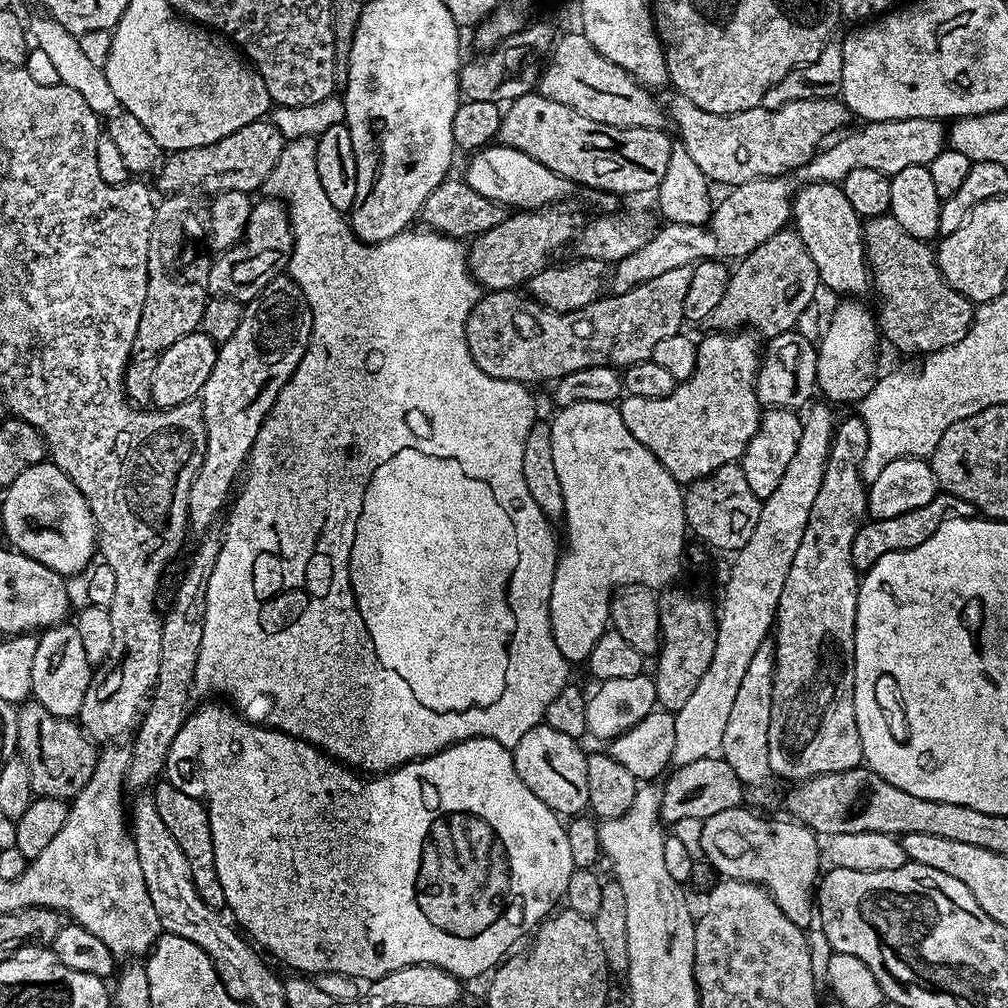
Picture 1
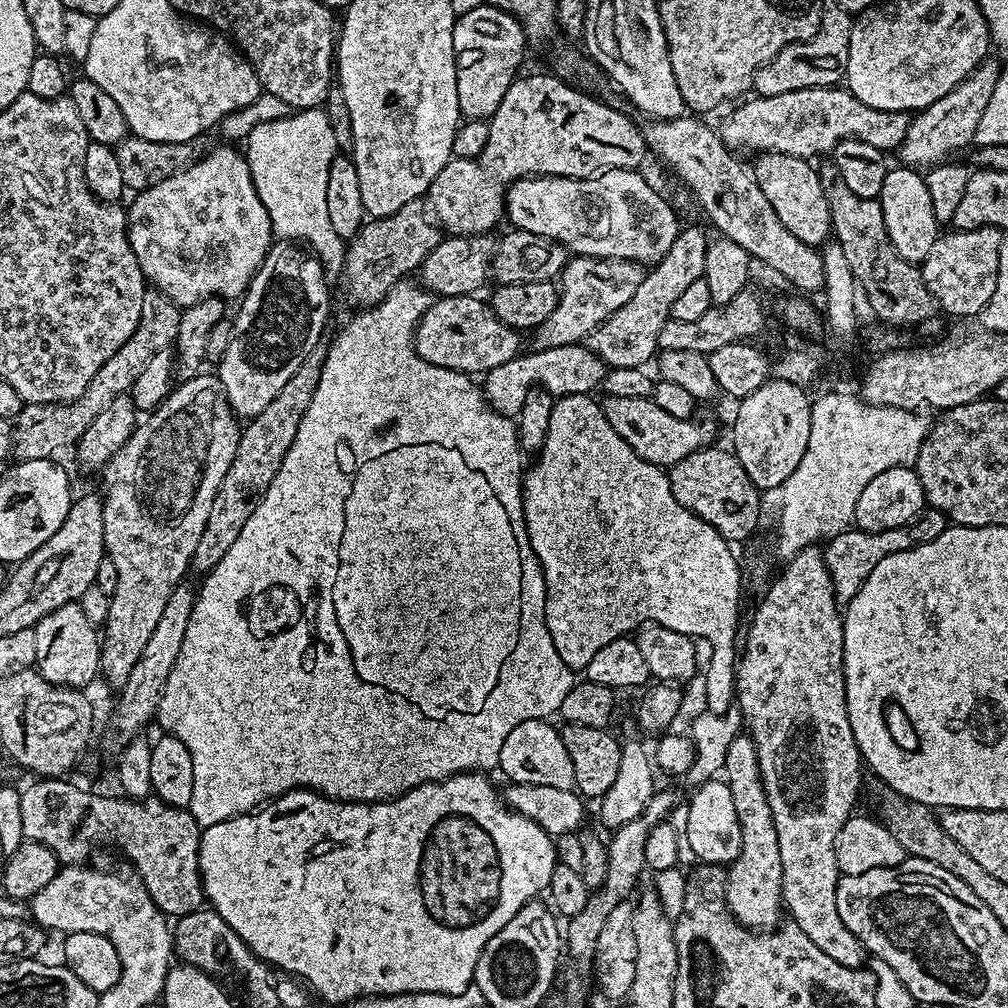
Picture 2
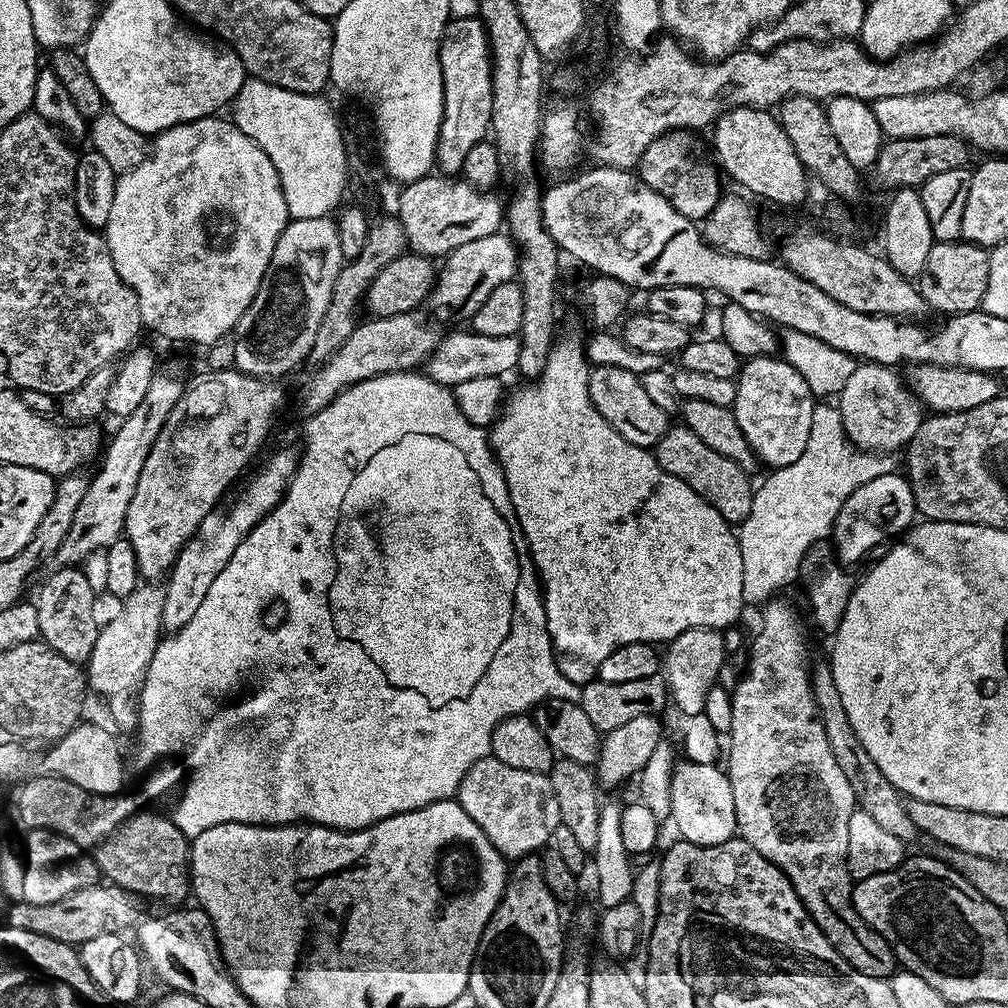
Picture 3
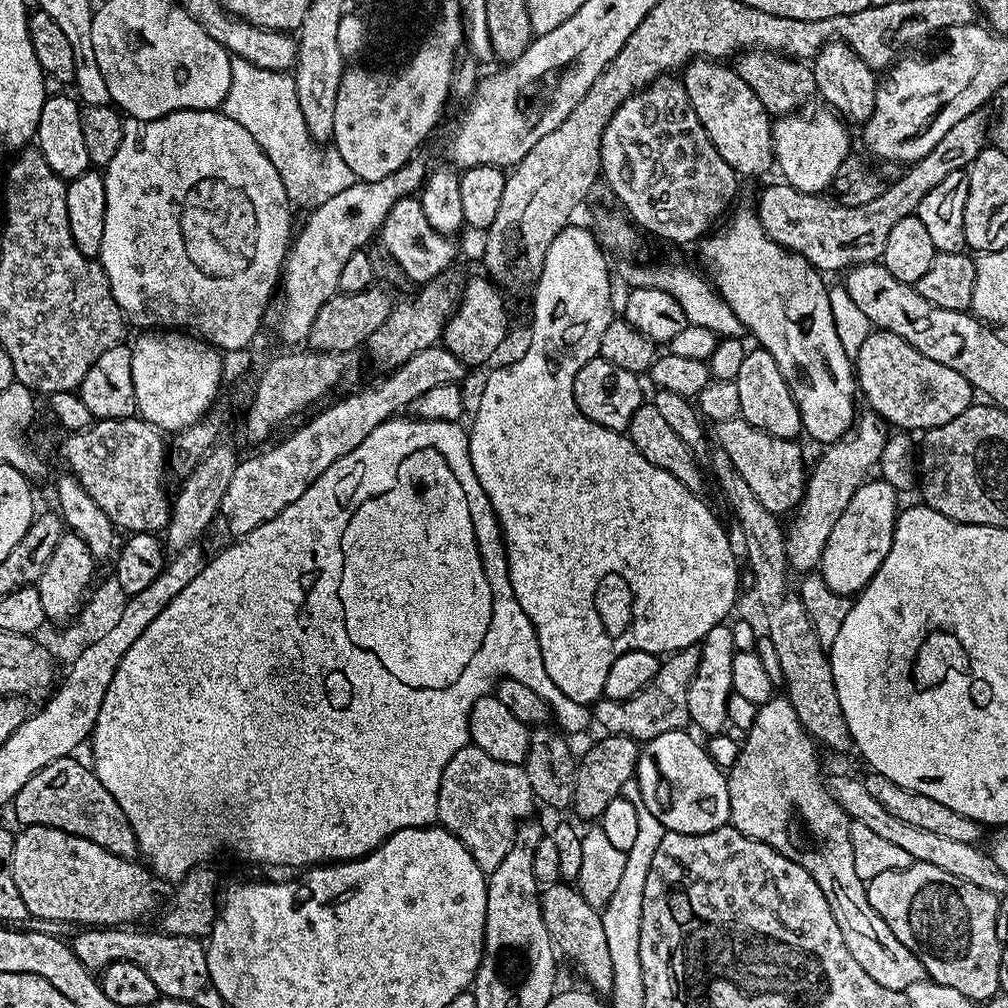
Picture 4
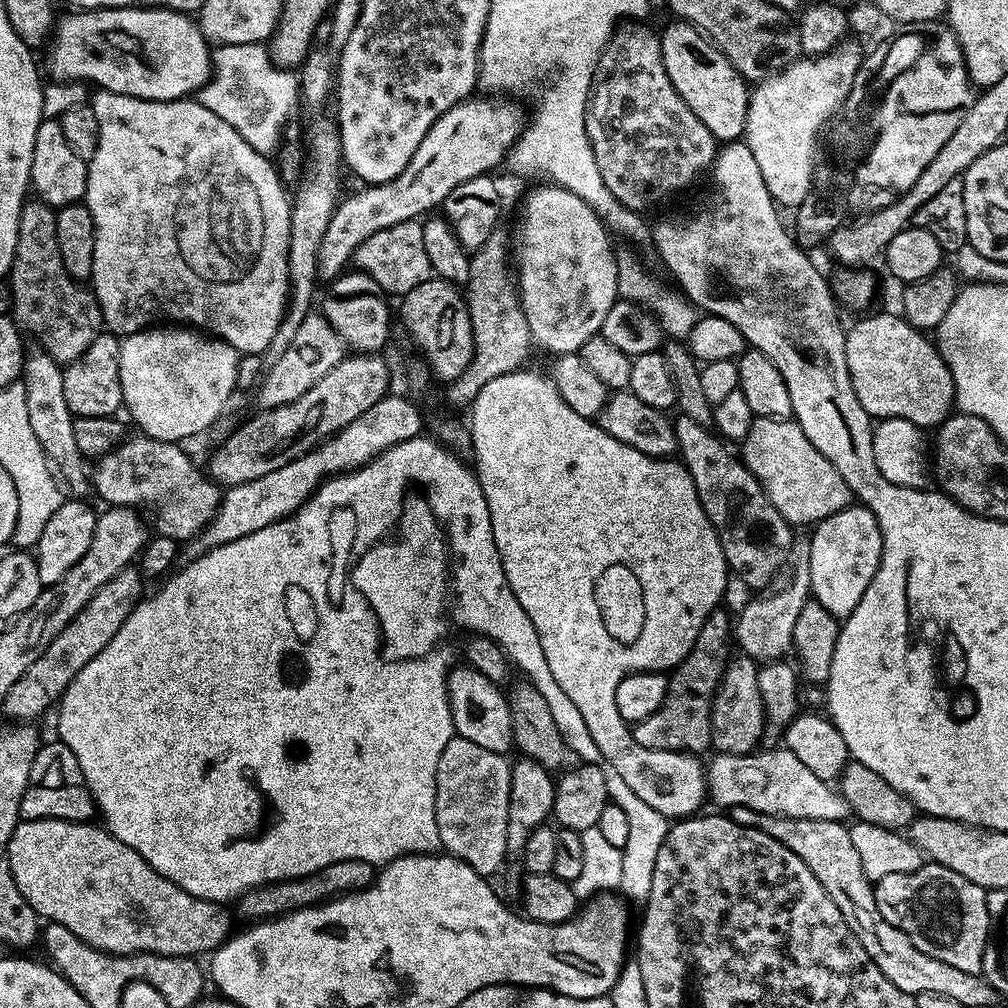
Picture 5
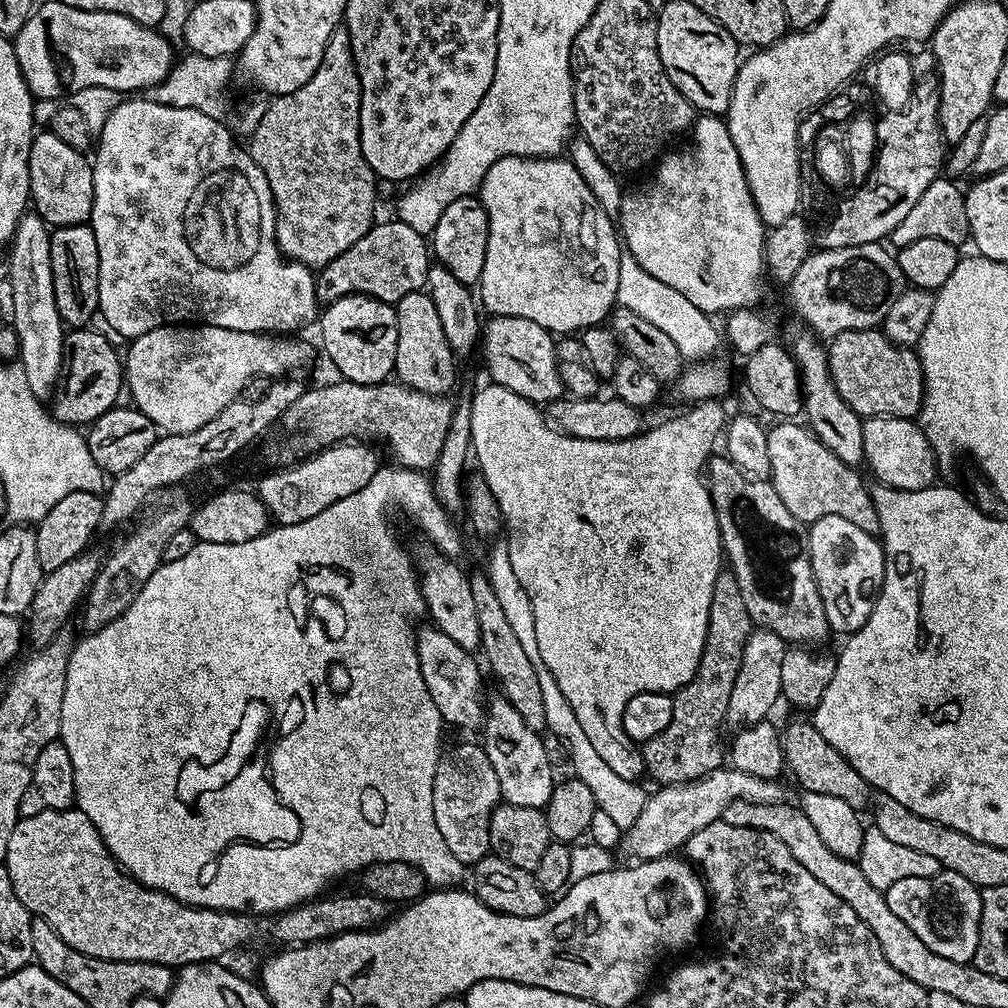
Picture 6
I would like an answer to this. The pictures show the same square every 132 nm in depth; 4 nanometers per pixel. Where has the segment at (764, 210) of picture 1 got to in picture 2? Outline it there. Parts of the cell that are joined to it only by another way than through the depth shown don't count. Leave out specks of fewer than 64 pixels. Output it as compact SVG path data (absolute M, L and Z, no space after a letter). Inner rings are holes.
M573 255L558 277L558 306L554 306L554 314L550 314L550 318L546 318L546 322L539 324L531 333L531 347L535 351L542 351L587 341L588 335L602 326L602 322L606 322L614 310L626 306L626 302L634 298L645 275L645 265L629 260Z

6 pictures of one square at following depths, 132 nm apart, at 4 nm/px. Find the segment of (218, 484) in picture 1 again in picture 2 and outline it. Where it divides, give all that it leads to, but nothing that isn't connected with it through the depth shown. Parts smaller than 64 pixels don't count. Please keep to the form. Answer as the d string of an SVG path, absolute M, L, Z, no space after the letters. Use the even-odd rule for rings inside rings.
M276 242L269 248L262 266L252 275L248 291L239 301L240 309L232 320L232 337L226 354L218 361L220 384L228 405L240 418L262 414L266 406L278 395L278 390L290 382L290 374L302 366L302 362L321 343L324 323L328 320L328 284L324 265L319 256L310 254L307 247L296 242Z

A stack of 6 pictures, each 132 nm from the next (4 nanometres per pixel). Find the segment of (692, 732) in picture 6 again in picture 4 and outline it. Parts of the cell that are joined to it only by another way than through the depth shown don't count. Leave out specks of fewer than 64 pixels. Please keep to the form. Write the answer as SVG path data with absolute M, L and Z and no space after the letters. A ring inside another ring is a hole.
M699 647L683 648L663 657L658 674L638 694L625 700L601 698L594 705L594 720L604 727L605 733L625 736L637 742L652 742L659 736L668 736L679 728L689 727L688 687L692 675L698 670L700 661Z

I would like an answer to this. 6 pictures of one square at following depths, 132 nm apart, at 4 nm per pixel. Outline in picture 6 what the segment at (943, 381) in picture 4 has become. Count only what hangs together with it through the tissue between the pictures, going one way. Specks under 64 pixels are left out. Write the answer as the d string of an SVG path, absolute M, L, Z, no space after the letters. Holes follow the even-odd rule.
M867 328L838 333L831 337L827 350L830 378L850 410L862 418L893 416L911 420L919 417L924 401L924 371L913 349L890 342L883 331Z

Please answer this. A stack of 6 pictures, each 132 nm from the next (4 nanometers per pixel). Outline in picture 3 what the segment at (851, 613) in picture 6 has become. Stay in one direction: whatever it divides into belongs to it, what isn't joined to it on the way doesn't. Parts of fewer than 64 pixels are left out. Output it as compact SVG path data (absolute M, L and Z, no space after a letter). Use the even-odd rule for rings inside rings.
M896 472L882 474L882 478L874 478L874 482L858 486L858 490L846 498L836 524L832 527L830 540L835 547L837 560L845 566L853 566L863 556L870 555L887 536L896 538L907 532L913 527L917 516L914 494L908 485L907 475Z

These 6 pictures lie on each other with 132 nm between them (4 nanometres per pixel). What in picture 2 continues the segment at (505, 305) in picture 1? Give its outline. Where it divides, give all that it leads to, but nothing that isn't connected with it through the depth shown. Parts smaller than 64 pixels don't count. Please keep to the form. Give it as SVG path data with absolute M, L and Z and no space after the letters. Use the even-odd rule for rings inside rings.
M681 227L678 238L674 238L674 246L666 250L659 262L651 265L634 298L630 298L626 306L614 310L614 314L610 314L602 326L588 335L586 345L604 360L609 369L644 368L647 360L649 363L657 355L660 348L658 334L662 334L662 326L670 319L674 302L678 302L686 286L703 277L709 243L710 236L702 229ZM473 294L433 299L426 314L420 316L416 327L414 343L418 355L434 366L453 368L456 372L469 374L485 374L520 355L521 333L506 326L506 322L502 322L498 314L494 314L491 303L487 299L479 300L480 298Z

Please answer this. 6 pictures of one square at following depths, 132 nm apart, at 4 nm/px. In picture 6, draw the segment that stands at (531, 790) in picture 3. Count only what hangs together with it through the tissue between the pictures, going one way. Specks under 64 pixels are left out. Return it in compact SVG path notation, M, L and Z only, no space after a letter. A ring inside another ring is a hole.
M479 743L460 744L441 755L434 770L434 822L438 822L438 834L458 862L471 866L489 855L490 818L501 800L498 774L494 774L494 766L490 766L490 758Z

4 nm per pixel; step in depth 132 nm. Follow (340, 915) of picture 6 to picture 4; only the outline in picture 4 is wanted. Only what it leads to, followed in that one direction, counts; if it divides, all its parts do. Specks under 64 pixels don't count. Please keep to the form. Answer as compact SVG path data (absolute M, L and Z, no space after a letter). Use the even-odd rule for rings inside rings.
M30 824L19 830L21 832L15 833L10 879L14 886L18 886L22 902L26 902L29 917L57 920L69 926L114 928L135 925L135 920L142 919L155 906L157 881L143 863L136 864L135 859L127 860L118 854L110 854L110 850L102 850L98 842L78 838L50 826Z

